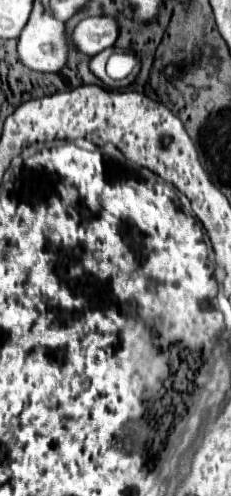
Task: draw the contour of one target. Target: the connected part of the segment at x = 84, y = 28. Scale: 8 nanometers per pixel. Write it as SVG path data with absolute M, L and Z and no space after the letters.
M97 16L97 18L85 18L77 24L73 32L73 42L81 52L95 56L101 50L111 48L117 36L119 36L119 24L115 16Z

